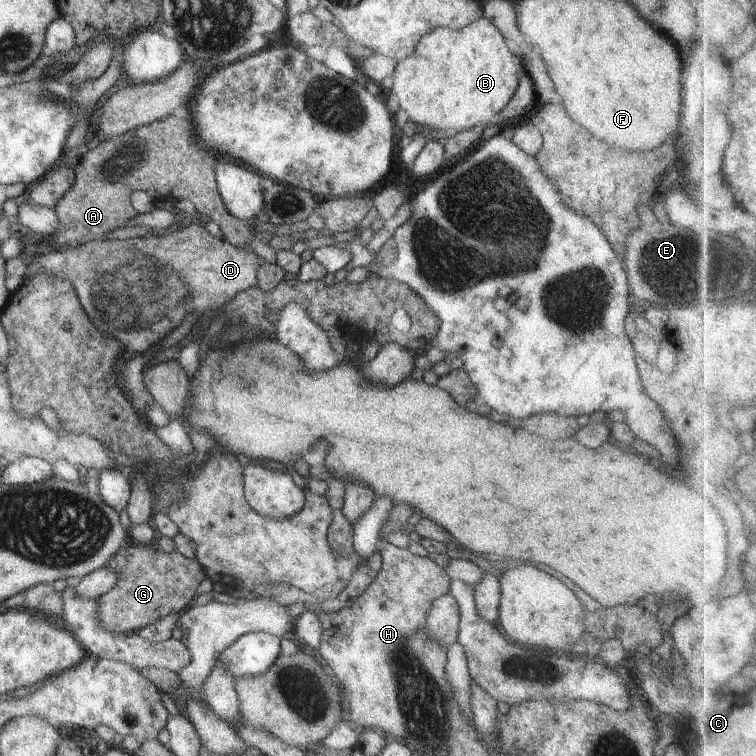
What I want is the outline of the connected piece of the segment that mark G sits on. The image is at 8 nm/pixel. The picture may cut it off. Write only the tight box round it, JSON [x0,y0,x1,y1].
[98,543,207,634]

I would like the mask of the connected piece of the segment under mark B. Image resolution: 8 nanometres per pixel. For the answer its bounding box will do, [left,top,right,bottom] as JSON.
[391,16,519,134]

